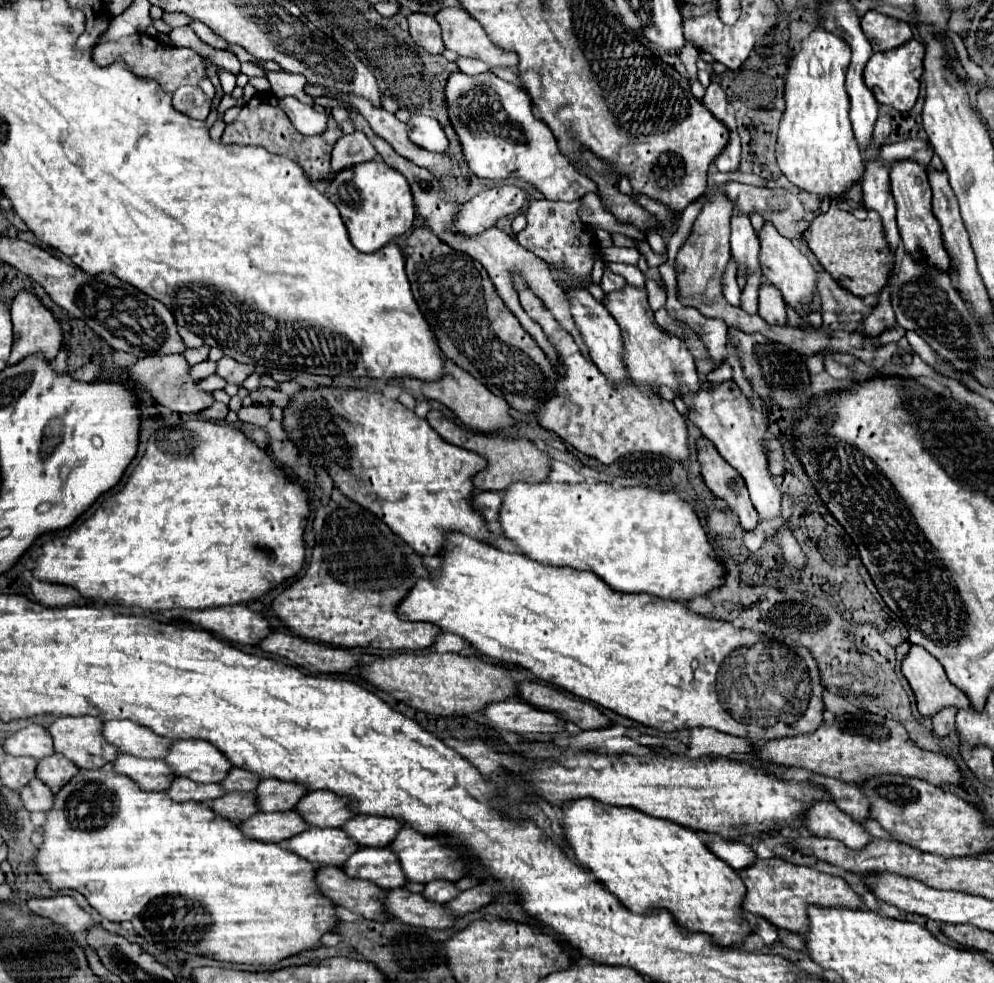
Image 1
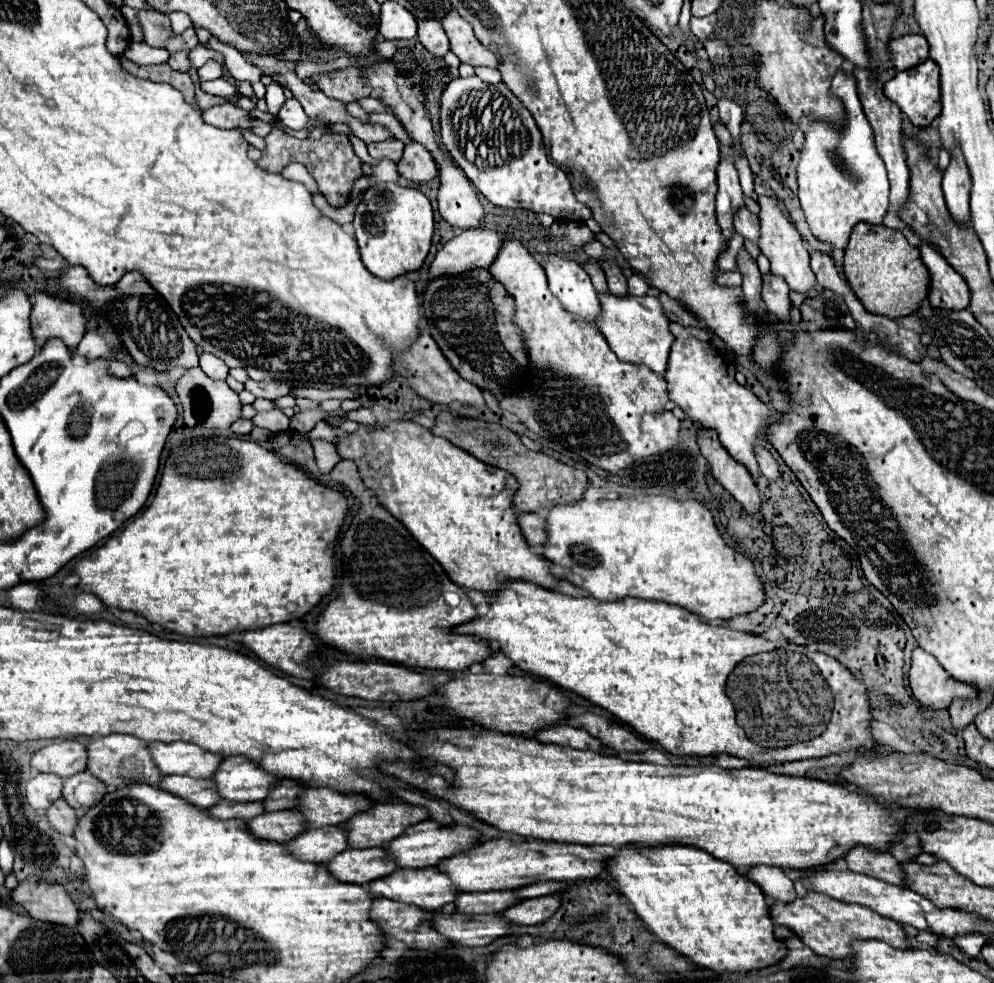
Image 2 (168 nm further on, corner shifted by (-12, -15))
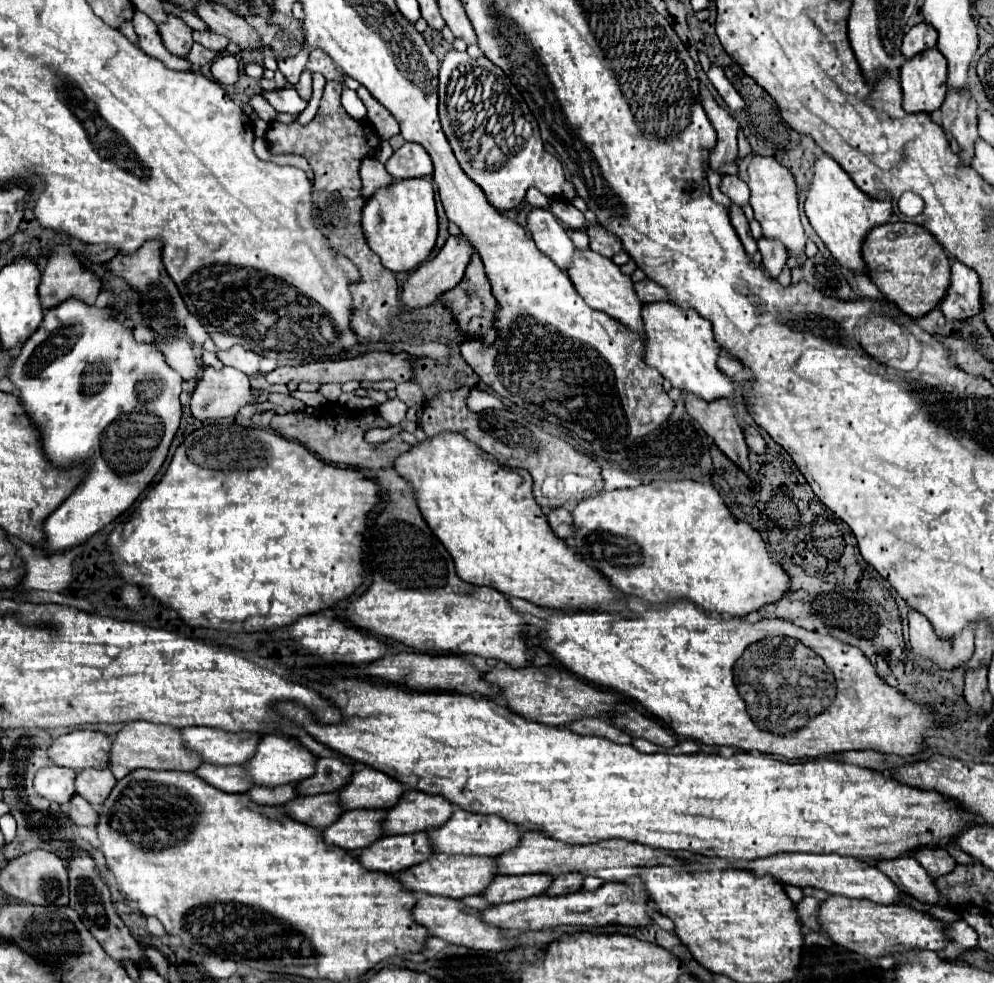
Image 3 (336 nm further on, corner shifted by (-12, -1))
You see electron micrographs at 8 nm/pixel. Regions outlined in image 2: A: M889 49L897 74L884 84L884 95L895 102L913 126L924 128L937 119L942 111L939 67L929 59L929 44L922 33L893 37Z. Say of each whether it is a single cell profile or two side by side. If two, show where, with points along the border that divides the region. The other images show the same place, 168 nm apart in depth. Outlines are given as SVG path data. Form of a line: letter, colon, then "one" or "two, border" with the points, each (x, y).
A: two, border (929, 59), (925, 59), (912, 67), (897, 72)

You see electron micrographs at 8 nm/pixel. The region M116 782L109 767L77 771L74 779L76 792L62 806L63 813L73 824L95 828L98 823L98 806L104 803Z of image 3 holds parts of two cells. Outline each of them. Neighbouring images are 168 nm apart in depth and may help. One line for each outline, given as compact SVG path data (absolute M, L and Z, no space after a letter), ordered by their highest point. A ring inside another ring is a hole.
M109 767L84 768L75 774L75 793L86 799L94 808L98 808L104 803L116 782Z
M74 793L70 801L62 806L63 813L71 820L71 823L78 826L95 828L98 823L98 808L90 805L86 799Z

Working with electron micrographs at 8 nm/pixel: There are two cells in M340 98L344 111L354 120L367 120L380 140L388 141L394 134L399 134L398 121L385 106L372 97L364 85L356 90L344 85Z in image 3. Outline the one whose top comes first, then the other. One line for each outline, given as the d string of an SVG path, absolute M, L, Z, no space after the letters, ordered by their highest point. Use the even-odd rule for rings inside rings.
M344 85L340 98L340 103L344 111L347 112L350 117L353 117L354 120L367 120L368 110L360 98L358 98L356 90L351 90L351 88L349 89Z
M364 85L359 86L356 92L358 93L358 98L368 110L367 122L373 126L373 130L380 140L388 141L394 134L399 134L398 121L395 120L392 113L385 106L382 106L376 98L372 97L372 94Z

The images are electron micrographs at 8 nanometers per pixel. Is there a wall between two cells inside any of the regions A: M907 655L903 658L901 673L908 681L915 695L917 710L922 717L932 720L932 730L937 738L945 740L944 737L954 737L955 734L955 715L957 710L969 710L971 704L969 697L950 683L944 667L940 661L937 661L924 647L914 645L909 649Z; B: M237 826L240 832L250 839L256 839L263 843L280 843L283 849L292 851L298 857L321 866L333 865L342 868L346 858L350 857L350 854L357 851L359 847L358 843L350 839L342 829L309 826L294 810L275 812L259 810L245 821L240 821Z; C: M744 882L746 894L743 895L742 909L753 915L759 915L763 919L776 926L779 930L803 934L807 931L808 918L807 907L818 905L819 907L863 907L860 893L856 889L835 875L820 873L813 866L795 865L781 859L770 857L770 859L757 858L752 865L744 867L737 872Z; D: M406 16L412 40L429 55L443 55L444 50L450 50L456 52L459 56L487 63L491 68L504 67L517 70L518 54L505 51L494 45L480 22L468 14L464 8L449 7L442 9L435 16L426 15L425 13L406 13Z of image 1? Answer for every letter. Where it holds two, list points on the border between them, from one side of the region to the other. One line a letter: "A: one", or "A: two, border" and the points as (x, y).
A: two, border (956, 710), (952, 706), (941, 708), (930, 718)
B: two, border (309, 827), (294, 834), (279, 842)
C: one
D: two, border (435, 16), (434, 18), (439, 24), (440, 35), (445, 49)

